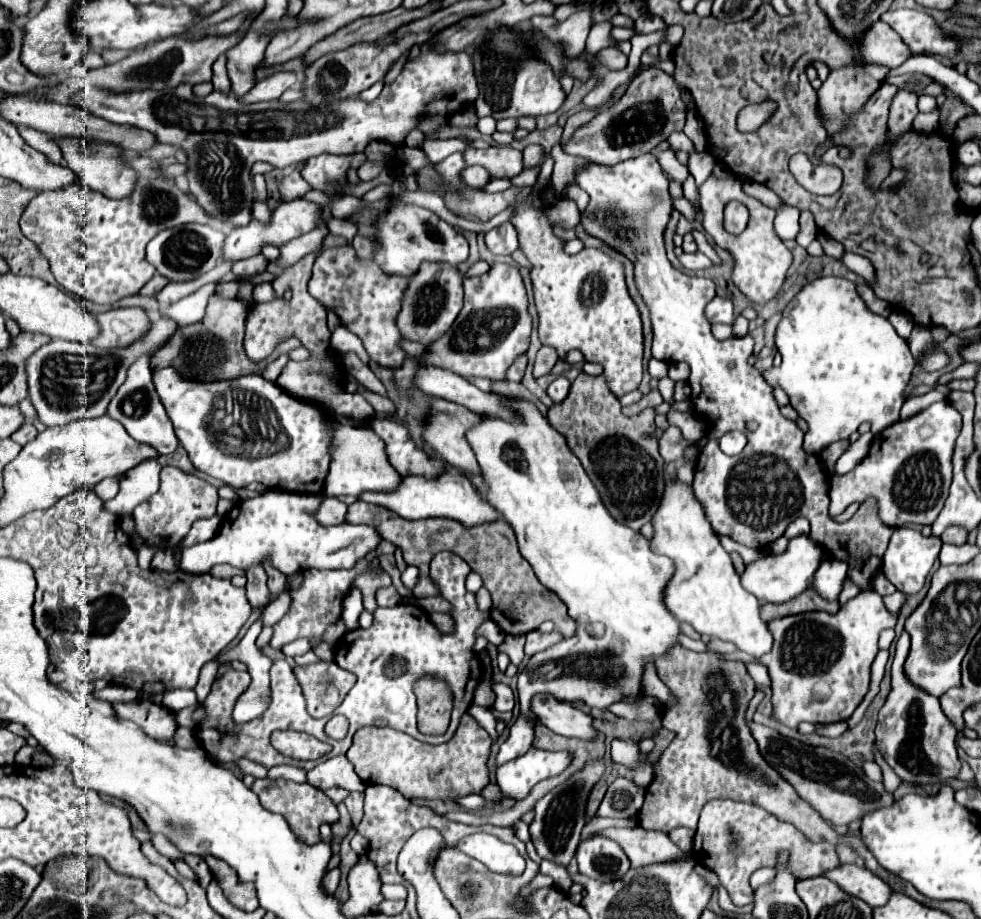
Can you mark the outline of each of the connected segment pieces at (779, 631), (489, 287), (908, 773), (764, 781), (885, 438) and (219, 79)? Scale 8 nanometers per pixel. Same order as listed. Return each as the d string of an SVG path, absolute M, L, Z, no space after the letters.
M868 591L868 593L858 593L854 599L844 603L834 615L826 611L810 611L810 613L800 613L800 615L790 615L790 617L780 617L770 621L768 629L774 637L774 645L770 653L766 653L758 660L739 650L726 657L744 663L757 662L768 667L772 679L772 707L774 707L772 717L778 723L792 729L796 729L798 723L802 721L836 723L836 721L850 719L854 709L868 693L870 665L878 653L878 635L882 629L894 625L896 625L896 617L886 611L882 597L876 591Z
M496 263L486 275L464 279L464 307L452 329L428 345L430 351L426 357L408 357L402 369L394 373L396 383L400 389L414 389L412 377L418 369L418 361L450 369L462 377L474 375L486 379L504 379L512 361L528 349L530 329L532 323L528 315L528 297L518 269L506 263Z
M902 631L892 661L892 691L884 707L880 709L880 717L878 717L876 745L884 761L896 771L896 775L902 781L942 785L948 783L950 779L956 779L962 767L954 743L958 729L944 715L940 701L936 697L926 695L906 679L902 665L906 661L908 651L910 651L910 637L906 631Z
M674 645L668 657L656 657L656 671L662 683L670 689L672 697L676 699L674 705L662 707L662 725L664 729L674 731L676 739L656 761L654 781L648 785L644 805L638 813L640 827L664 831L664 833L670 833L676 827L696 829L700 809L710 799L732 799L732 801L746 801L760 805L762 809L774 813L778 819L792 823L810 841L828 841L830 845L838 845L844 841L806 801L802 801L796 795L794 787L786 783L758 753L758 745L744 721L748 703L754 697L754 689L756 689L744 663L736 665L736 661L726 661L716 651L696 653L680 645Z
M940 401L884 429L874 437L862 463L846 475L832 477L830 517L840 515L850 503L862 503L874 497L880 519L890 527L904 527L910 523L932 525L948 497L952 483L952 449L960 427L960 413L948 401Z
M220 55L218 61L214 63L212 83L214 83L214 89L224 89L224 91L230 89L230 79L226 75L226 55Z

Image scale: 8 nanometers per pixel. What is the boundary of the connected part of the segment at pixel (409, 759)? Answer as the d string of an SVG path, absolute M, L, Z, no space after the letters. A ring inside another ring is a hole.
M464 713L458 731L444 745L422 743L390 727L362 727L354 735L354 743L346 757L366 785L388 785L400 791L406 799L452 799L468 793L482 793L482 789L490 783L486 767L490 745L492 739L486 729L482 729L470 713Z

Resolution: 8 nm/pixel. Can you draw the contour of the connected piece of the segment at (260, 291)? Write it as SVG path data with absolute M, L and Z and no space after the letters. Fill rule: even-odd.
M260 283L254 287L254 301L270 301L270 299L274 299L270 283Z

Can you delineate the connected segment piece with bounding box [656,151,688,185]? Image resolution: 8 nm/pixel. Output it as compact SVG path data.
M660 151L660 153L656 153L656 159L658 159L658 163L662 165L664 173L666 173L672 181L676 181L678 185L684 185L684 181L688 179L688 169L676 159L676 155L674 155L672 151Z

